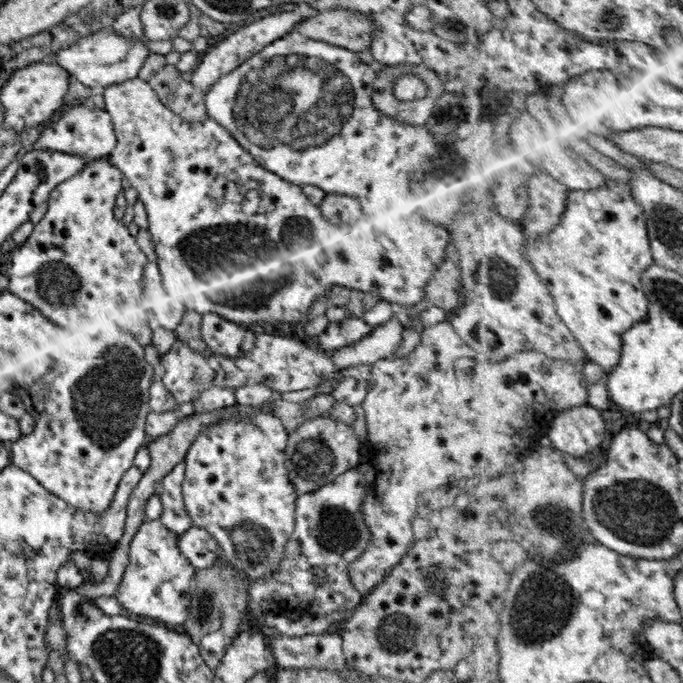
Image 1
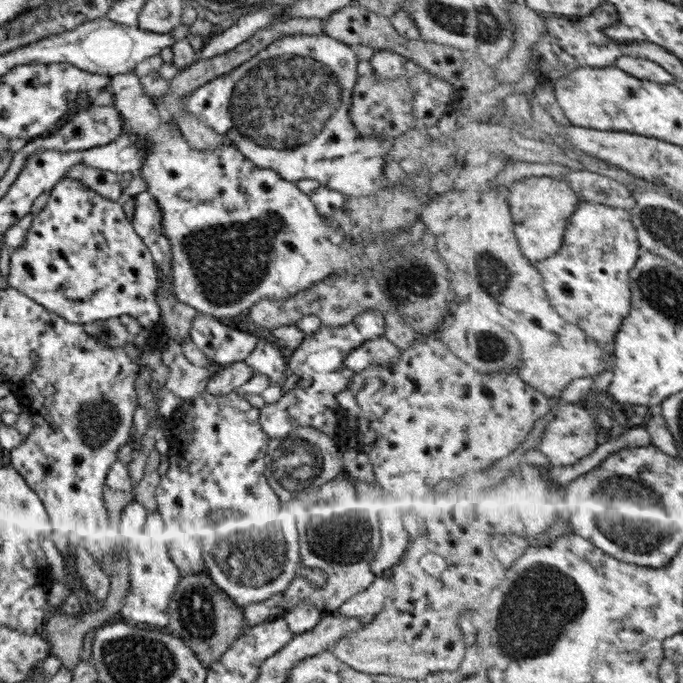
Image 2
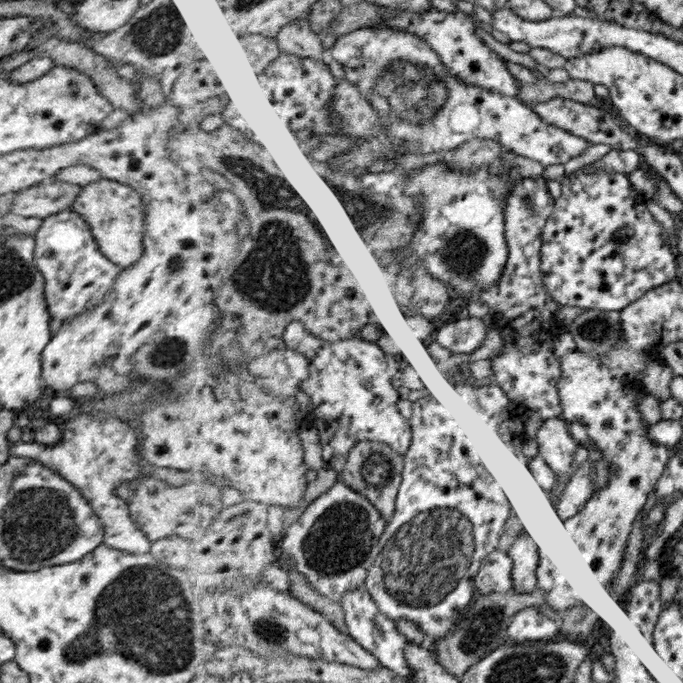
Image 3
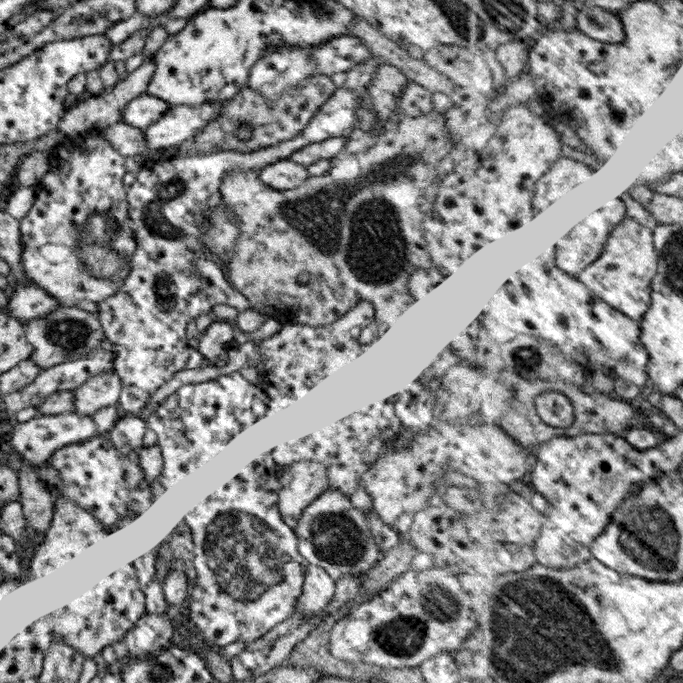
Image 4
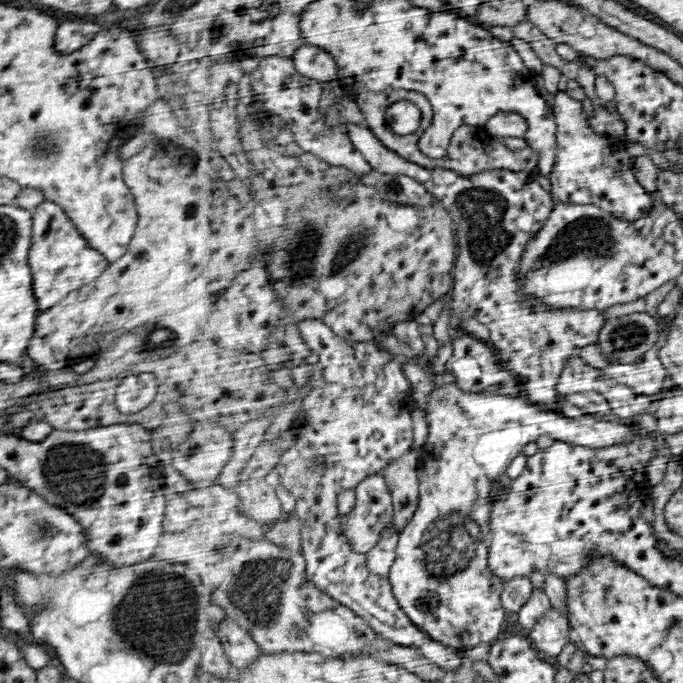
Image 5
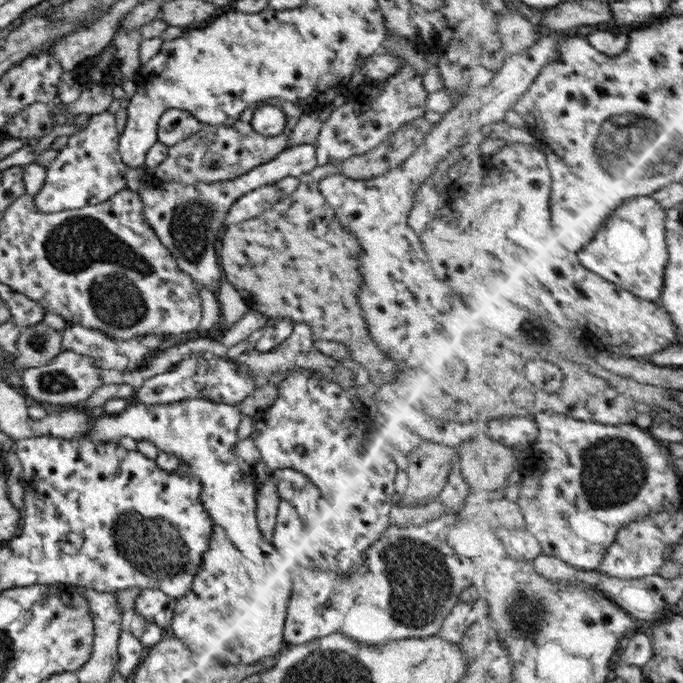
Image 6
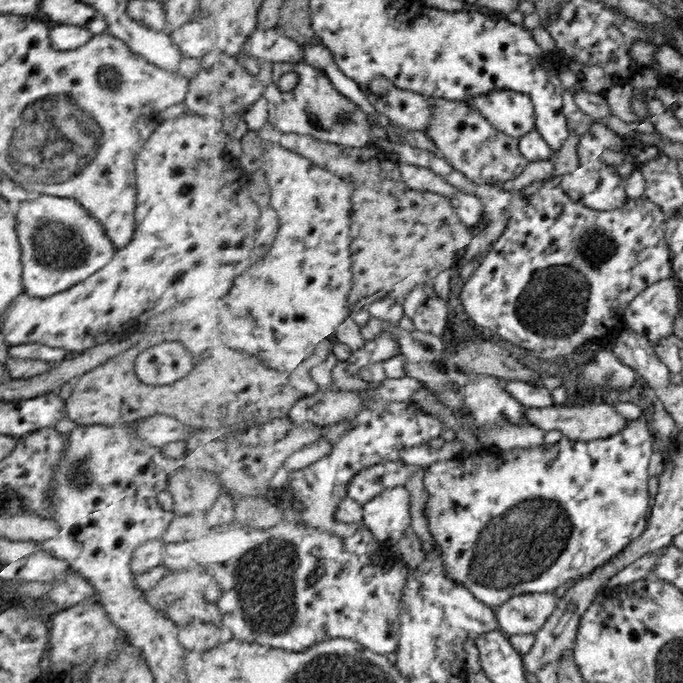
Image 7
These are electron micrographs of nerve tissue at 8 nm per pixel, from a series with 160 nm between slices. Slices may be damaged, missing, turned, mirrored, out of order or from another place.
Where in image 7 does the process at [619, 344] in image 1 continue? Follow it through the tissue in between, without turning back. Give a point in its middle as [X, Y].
[60, 245]

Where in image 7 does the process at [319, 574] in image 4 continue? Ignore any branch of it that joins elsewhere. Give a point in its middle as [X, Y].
[387, 515]

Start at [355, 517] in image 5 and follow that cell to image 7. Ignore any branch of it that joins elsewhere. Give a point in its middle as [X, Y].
[366, 484]

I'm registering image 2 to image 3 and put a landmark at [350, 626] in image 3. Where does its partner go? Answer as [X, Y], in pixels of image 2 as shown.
[321, 614]

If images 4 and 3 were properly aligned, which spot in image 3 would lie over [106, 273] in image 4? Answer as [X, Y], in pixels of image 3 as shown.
[579, 274]

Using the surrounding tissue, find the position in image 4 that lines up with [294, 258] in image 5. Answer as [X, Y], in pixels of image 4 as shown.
[375, 242]

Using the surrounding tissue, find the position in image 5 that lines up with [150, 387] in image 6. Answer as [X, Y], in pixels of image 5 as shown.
[528, 382]

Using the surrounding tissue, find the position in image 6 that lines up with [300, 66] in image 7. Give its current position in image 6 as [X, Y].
[388, 77]

